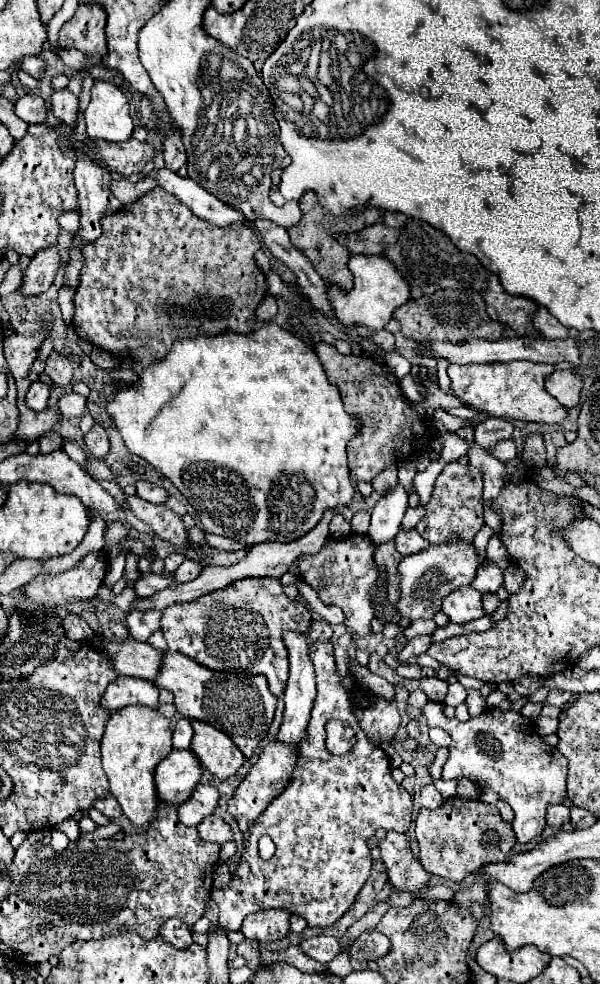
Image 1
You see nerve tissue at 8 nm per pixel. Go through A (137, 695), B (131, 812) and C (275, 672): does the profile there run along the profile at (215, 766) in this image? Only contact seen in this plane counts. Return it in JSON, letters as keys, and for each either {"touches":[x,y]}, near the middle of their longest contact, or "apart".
{"A":"apart","B":"apart","C":"apart"}

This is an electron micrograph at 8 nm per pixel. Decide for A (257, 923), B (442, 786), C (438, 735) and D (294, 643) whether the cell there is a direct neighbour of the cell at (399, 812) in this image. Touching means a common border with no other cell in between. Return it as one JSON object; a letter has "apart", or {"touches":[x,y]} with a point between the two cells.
{"A":{"touches":[263,909]},"B":"apart","C":"apart","D":{"touches":[315,684]}}

